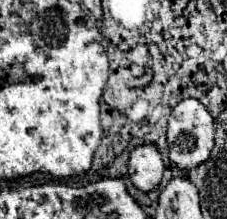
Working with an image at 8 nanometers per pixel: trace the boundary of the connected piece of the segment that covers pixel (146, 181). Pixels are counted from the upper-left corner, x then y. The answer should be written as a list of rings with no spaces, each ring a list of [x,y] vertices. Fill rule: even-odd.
[[[141,144],[131,152],[129,178],[135,188],[149,192],[159,186],[163,176],[163,160],[155,144]]]

